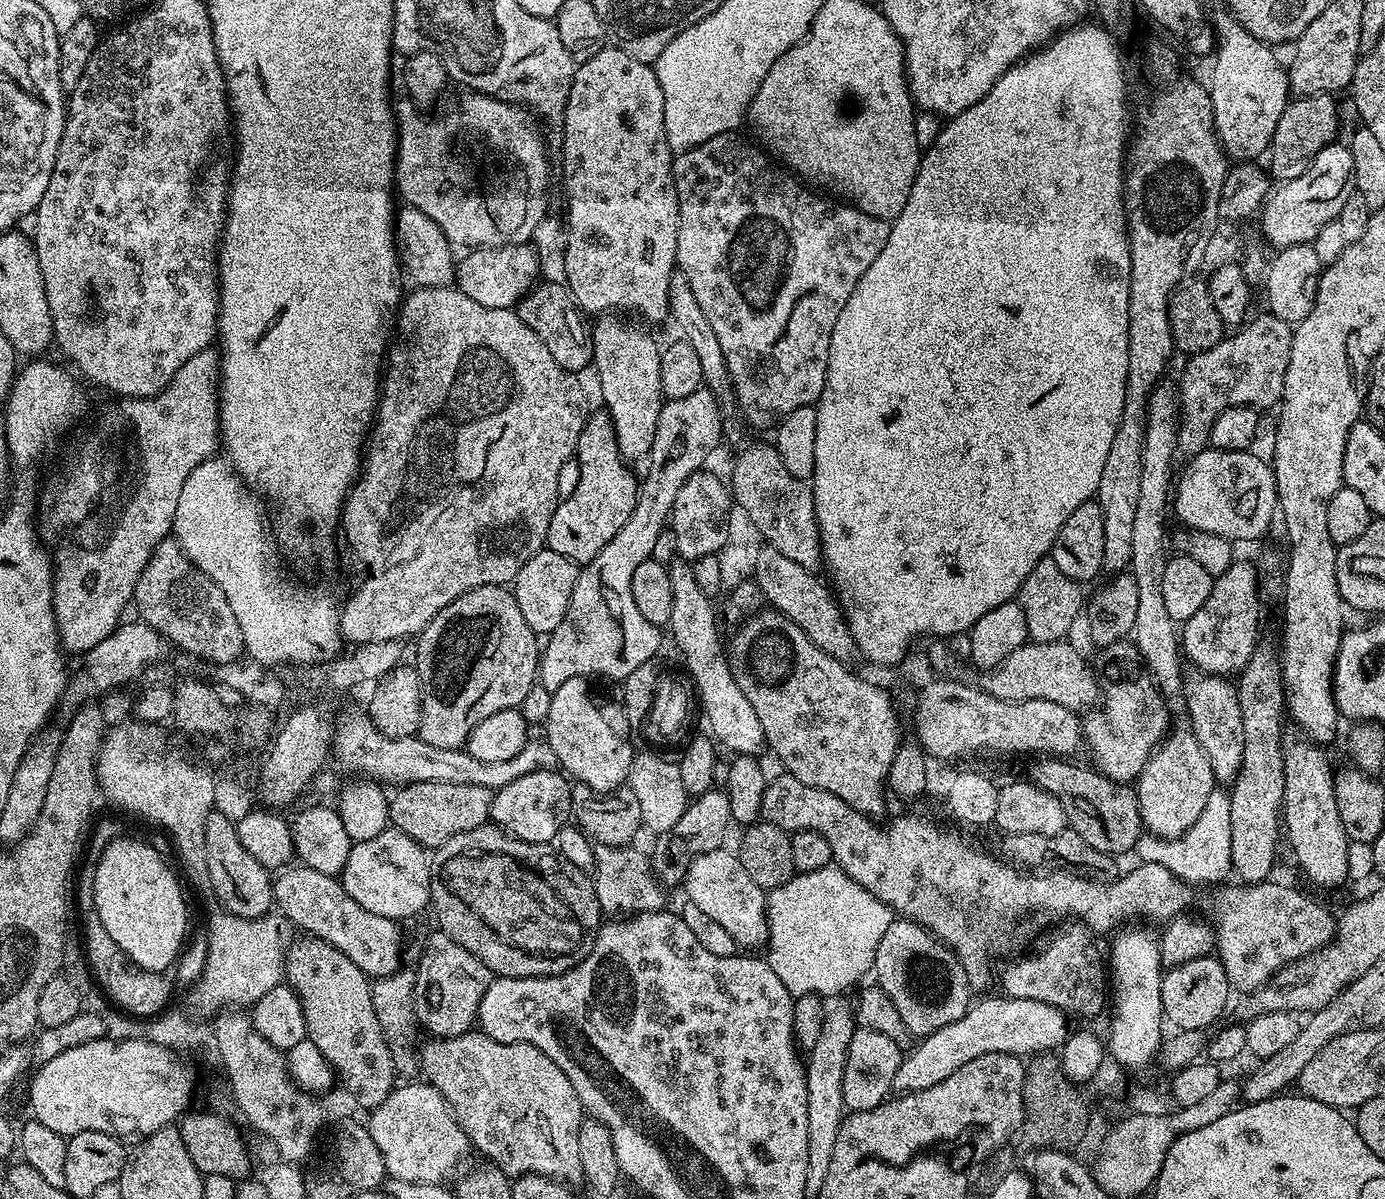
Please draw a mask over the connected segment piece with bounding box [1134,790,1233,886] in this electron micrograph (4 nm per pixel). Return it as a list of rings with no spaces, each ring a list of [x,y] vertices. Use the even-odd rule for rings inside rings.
[[[1213,790],[1210,798],[1206,798],[1206,810],[1186,830],[1181,836],[1175,836],[1172,840],[1164,840],[1160,836],[1151,834],[1141,835],[1140,840],[1134,849],[1135,855],[1140,855],[1139,859],[1146,864],[1161,864],[1166,866],[1178,878],[1182,878],[1187,884],[1199,886],[1199,884],[1212,884],[1211,886],[1220,886],[1233,875],[1232,859],[1230,858],[1230,795],[1224,790]]]

